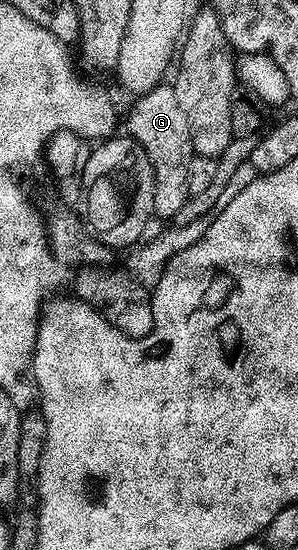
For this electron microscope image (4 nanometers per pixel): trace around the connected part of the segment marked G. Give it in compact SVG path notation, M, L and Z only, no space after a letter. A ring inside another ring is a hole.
M161 83L154 89L148 90L137 98L138 101L130 109L130 129L129 136L135 141L142 142L146 152L150 154L150 161L154 167L154 211L160 218L172 219L176 211L180 211L187 199L191 197L189 191L189 163L195 156L194 148L190 142L190 132L188 131L188 115L184 115L182 101L176 99L176 91L173 84Z

